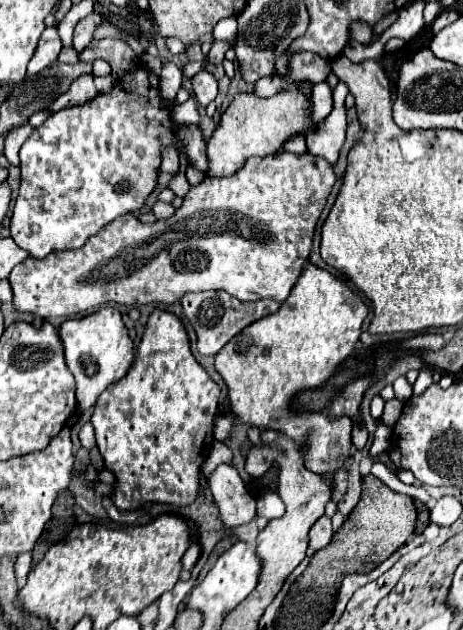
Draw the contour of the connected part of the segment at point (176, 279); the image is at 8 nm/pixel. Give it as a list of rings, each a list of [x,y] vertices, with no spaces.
[[[280,151],[268,157],[250,157],[246,159],[244,167],[238,169],[234,175],[230,177],[204,177],[202,183],[190,187],[188,195],[184,197],[184,203],[180,209],[176,209],[176,213],[170,219],[164,221],[156,221],[152,225],[144,225],[140,223],[132,213],[120,215],[120,219],[114,219],[110,225],[102,227],[98,231],[98,235],[90,237],[86,241],[84,247],[80,249],[72,249],[72,251],[54,251],[54,255],[48,255],[46,259],[26,259],[24,263],[20,263],[18,267],[14,267],[14,271],[10,273],[10,283],[12,283],[12,291],[14,291],[14,305],[18,311],[22,313],[36,313],[42,319],[52,319],[52,317],[74,317],[78,313],[86,313],[92,309],[98,309],[102,305],[108,303],[116,303],[116,305],[150,305],[150,303],[162,303],[162,305],[170,305],[170,303],[178,303],[186,293],[190,291],[228,291],[230,295],[234,295],[240,301],[258,301],[258,299],[274,299],[278,303],[282,303],[294,283],[298,281],[300,273],[304,271],[304,267],[308,265],[310,259],[310,251],[312,251],[312,235],[314,235],[314,227],[316,221],[326,205],[326,199],[336,183],[336,173],[332,169],[330,163],[326,163],[326,159],[316,157],[312,153],[288,153],[288,151]]]

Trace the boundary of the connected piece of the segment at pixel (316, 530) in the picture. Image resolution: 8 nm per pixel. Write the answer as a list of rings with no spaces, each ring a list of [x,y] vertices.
[[[322,517],[318,519],[318,523],[314,523],[314,527],[310,529],[310,545],[308,545],[308,555],[306,555],[306,561],[310,561],[310,557],[324,549],[326,545],[330,545],[334,537],[334,531],[332,531],[332,525],[330,525],[330,517]]]

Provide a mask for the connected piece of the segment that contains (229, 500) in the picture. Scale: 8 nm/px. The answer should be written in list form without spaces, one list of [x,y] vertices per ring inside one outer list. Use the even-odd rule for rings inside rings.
[[[218,465],[208,477],[214,503],[220,509],[222,525],[228,529],[250,523],[256,517],[256,501],[232,465]]]

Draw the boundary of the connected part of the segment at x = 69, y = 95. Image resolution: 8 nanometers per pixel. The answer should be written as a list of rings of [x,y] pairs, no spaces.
[[[86,73],[86,75],[80,75],[70,87],[66,93],[62,93],[52,105],[50,109],[52,111],[60,111],[64,107],[72,107],[72,105],[84,105],[86,101],[90,101],[92,97],[96,97],[98,91],[94,87],[94,75],[92,73]]]

